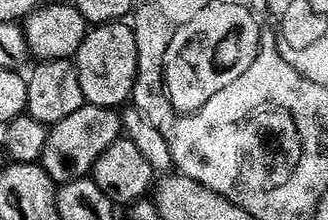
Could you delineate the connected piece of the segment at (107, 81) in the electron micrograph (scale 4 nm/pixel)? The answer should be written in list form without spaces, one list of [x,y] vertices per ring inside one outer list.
[[[112,22],[88,27],[81,46],[75,52],[73,63],[86,103],[102,108],[122,105],[133,90],[137,68],[137,42],[130,23]]]

